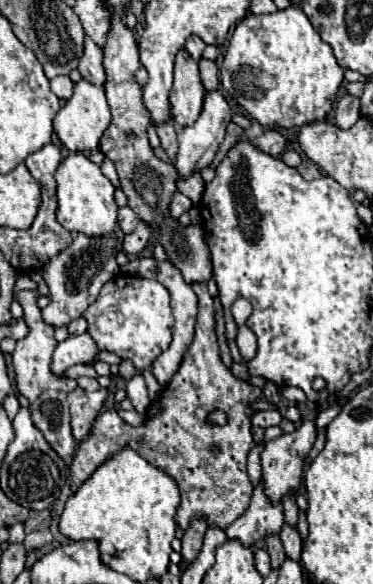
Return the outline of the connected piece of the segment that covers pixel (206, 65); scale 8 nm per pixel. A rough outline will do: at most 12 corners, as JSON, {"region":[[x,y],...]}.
{"region":[[201,60],[201,82],[207,92],[219,88],[217,64]]}

